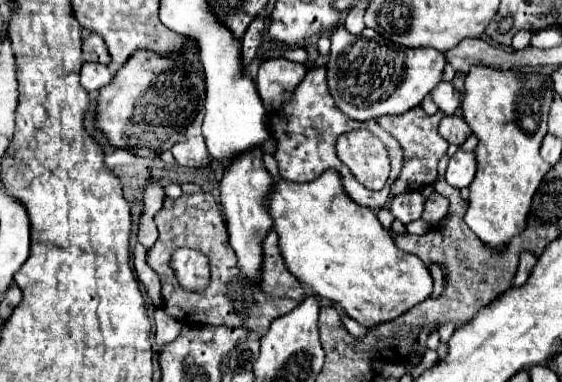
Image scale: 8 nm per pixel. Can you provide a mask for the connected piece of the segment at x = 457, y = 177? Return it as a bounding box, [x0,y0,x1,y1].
[447,150,477,188]

